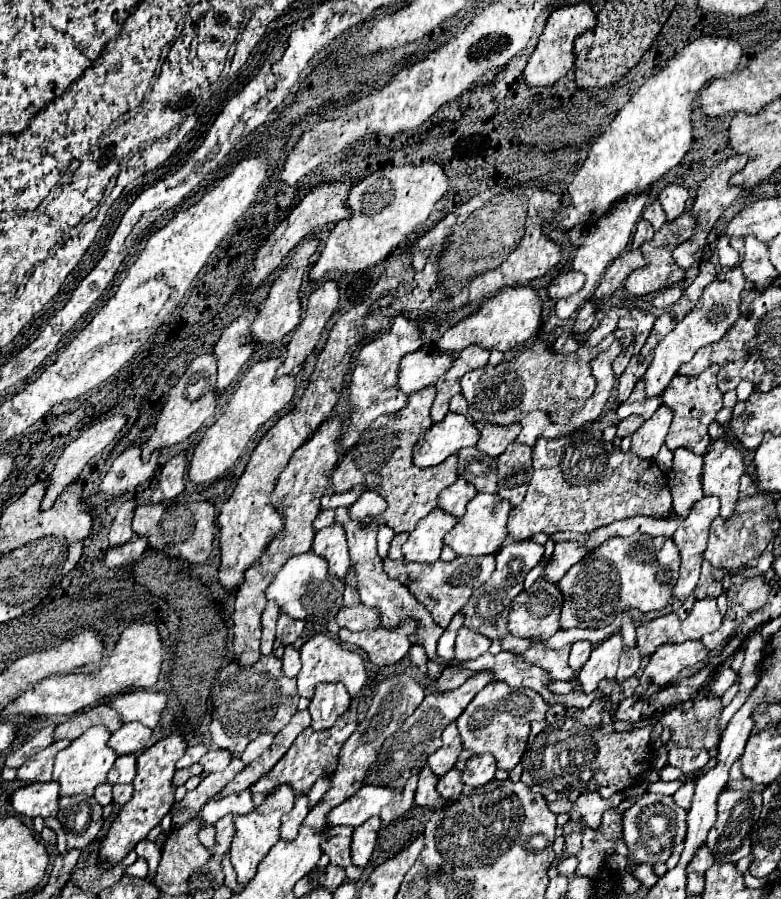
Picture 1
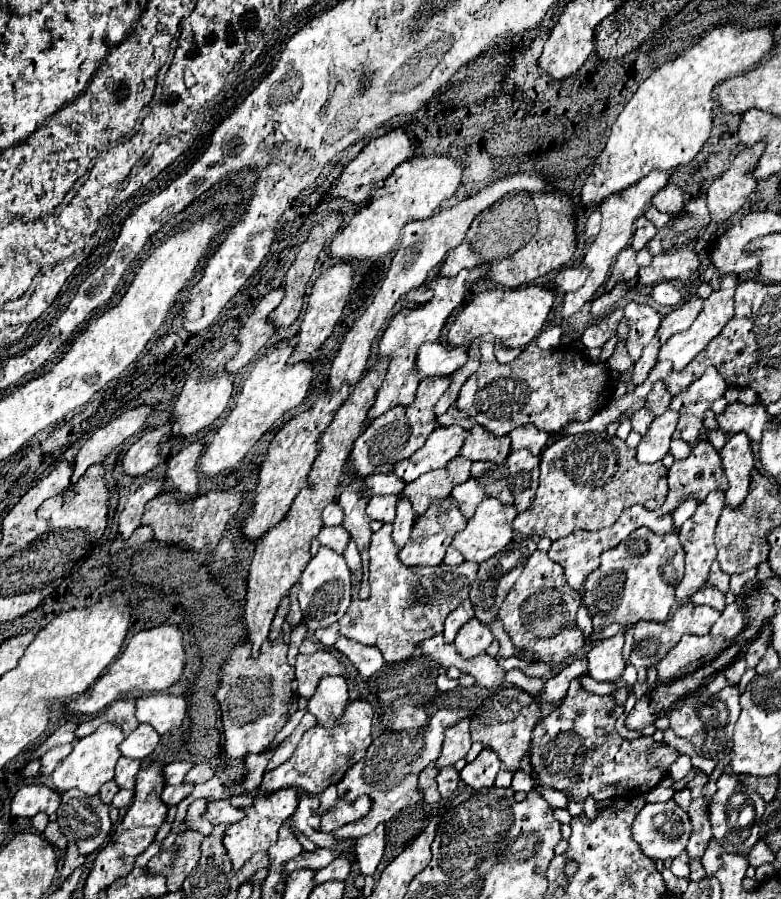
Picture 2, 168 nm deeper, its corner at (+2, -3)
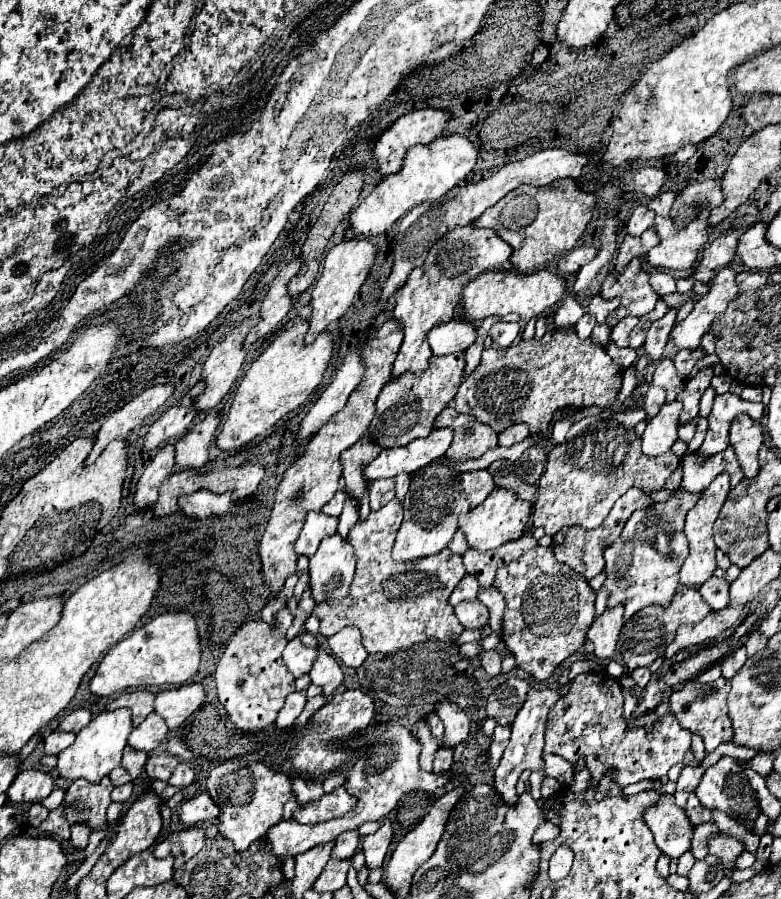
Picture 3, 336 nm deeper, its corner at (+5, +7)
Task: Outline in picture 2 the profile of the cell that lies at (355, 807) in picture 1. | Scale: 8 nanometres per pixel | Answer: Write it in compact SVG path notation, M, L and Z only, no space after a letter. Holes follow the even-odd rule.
M368 795L358 797L356 801L348 803L348 801L340 801L336 807L332 807L326 815L322 815L322 823L320 829L326 833L336 831L338 827L344 827L348 823L360 821L364 815L368 815L368 811L372 809L372 799Z

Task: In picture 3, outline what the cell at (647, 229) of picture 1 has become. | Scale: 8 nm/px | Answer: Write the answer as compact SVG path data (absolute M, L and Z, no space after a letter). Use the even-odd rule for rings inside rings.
M639 205L629 221L627 221L627 231L633 235L633 237L639 237L645 229L653 227L653 219L655 219L655 213L651 209L647 209L647 205Z

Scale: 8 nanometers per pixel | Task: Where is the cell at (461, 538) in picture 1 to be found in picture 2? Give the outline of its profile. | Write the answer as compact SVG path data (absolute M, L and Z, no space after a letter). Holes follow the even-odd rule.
M486 497L478 507L472 519L468 519L468 525L464 527L464 531L454 535L452 547L456 547L466 561L474 561L474 563L482 563L490 557L494 557L496 553L500 553L510 541L512 541L512 521L518 515L518 511L512 505L504 505L494 497Z

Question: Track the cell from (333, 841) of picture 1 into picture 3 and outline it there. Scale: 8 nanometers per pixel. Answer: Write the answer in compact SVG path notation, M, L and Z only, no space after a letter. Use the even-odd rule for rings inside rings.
M295 777L295 779L293 779L293 791L295 791L295 795L297 795L297 799L299 799L301 805L311 803L311 801L319 799L319 797L325 793L319 781L301 779L301 777Z

